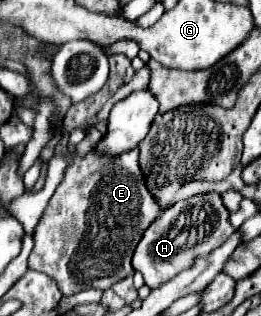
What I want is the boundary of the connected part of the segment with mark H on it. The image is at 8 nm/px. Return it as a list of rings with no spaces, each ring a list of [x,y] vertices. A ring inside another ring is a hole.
[[[217,192],[197,194],[187,200],[179,200],[165,212],[161,212],[161,216],[155,218],[145,230],[133,254],[133,268],[143,274],[149,288],[157,288],[185,268],[191,268],[197,258],[207,256],[209,252],[213,252],[213,248],[225,244],[225,240],[233,236],[233,230],[235,228],[229,224],[229,212]]]

